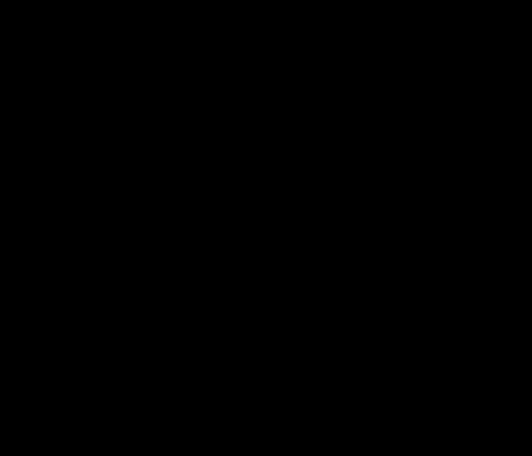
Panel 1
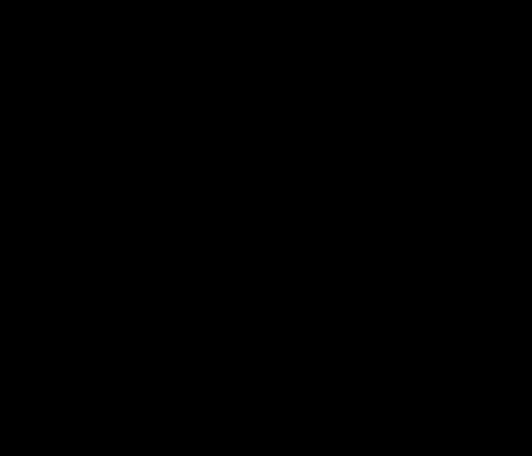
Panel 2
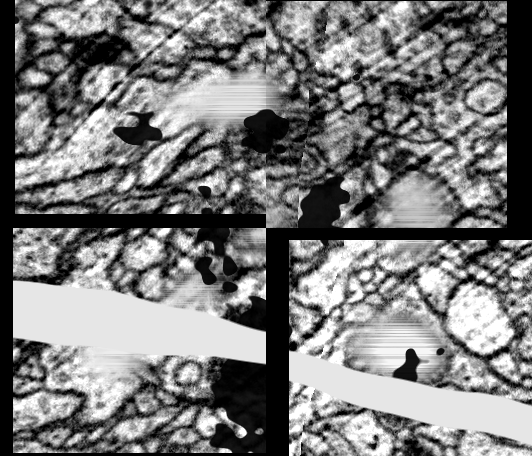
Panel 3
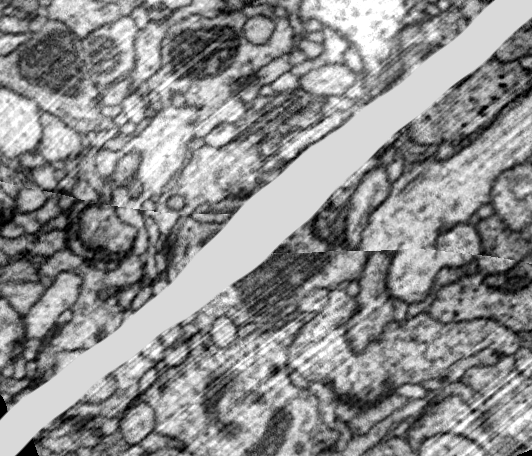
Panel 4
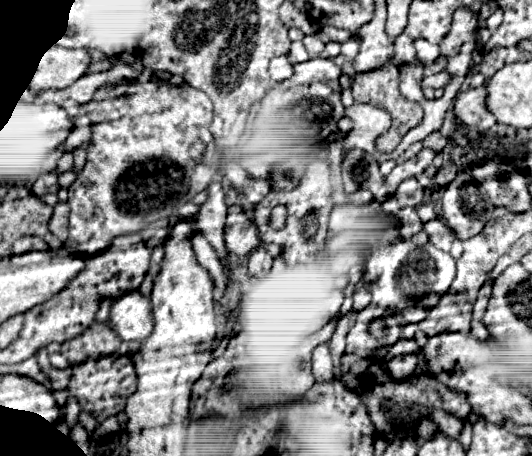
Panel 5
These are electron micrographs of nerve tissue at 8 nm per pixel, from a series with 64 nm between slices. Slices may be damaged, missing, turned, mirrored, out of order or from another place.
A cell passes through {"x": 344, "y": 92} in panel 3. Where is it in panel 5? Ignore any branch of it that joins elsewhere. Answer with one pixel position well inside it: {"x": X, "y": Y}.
{"x": 281, "y": 69}

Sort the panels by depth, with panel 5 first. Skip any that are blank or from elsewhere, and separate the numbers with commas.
5, 4, 3

